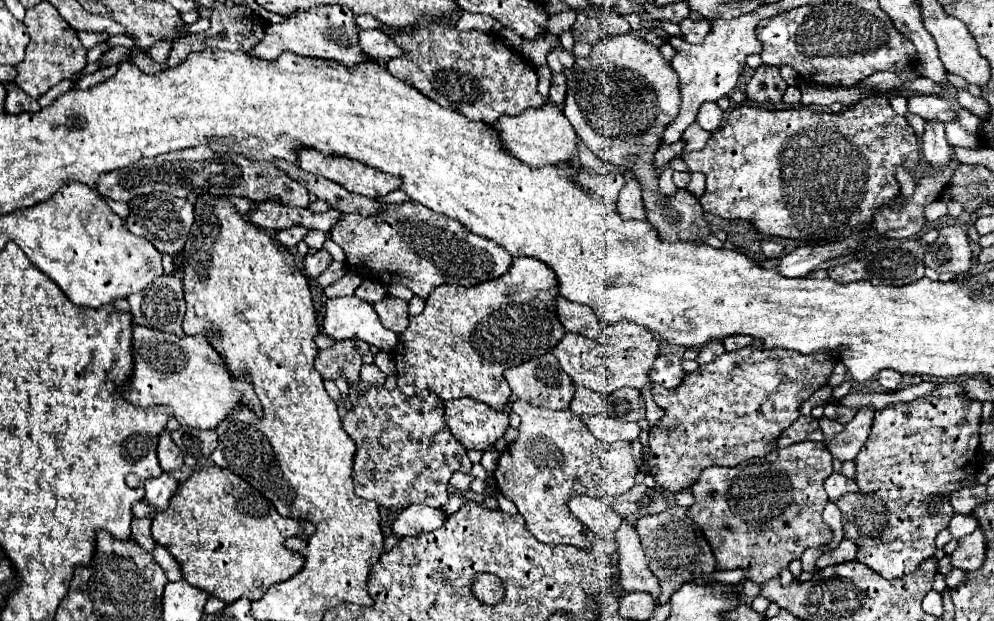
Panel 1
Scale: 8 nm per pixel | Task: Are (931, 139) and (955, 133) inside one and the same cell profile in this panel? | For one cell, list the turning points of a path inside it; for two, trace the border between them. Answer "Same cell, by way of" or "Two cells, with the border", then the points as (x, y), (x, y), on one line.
Two cells, with the border (945, 123), (946, 139), (947, 142), (953, 147)

